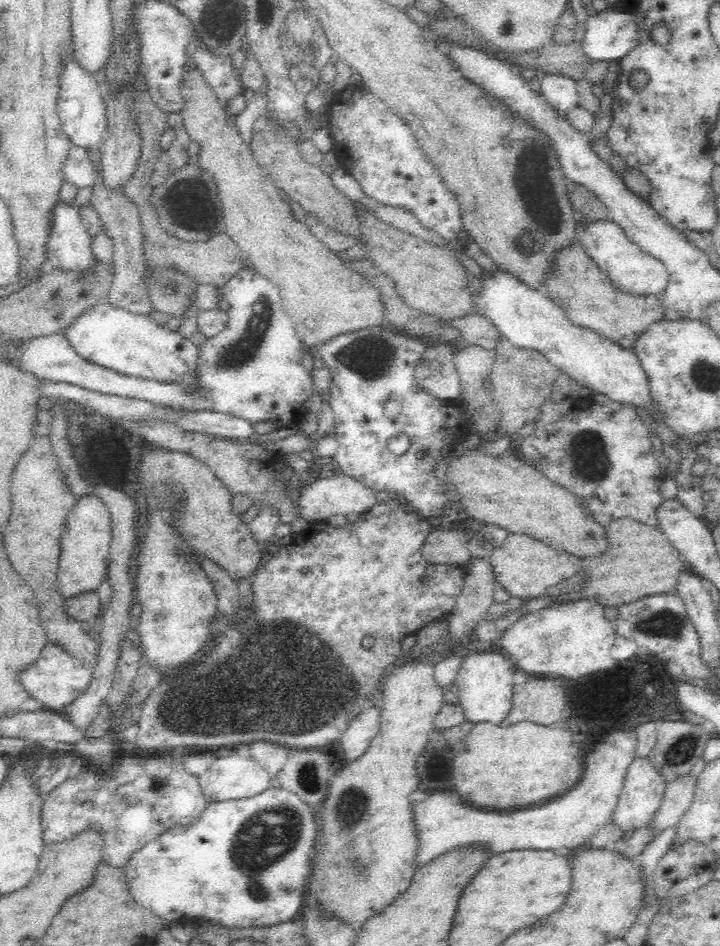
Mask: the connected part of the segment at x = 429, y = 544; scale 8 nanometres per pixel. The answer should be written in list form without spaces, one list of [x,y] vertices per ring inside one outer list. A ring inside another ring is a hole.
[[[439,530],[434,531],[430,538],[426,538],[424,556],[432,564],[447,564],[464,568],[470,556],[468,531]]]

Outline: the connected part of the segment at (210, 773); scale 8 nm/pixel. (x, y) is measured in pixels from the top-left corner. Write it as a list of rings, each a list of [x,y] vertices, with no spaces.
[[[218,752],[216,759],[209,768],[199,777],[201,788],[206,794],[208,802],[214,800],[238,800],[238,798],[250,798],[256,794],[262,794],[264,790],[271,788],[272,776],[244,752]]]

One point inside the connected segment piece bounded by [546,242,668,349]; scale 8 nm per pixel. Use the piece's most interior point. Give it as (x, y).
(585, 293)

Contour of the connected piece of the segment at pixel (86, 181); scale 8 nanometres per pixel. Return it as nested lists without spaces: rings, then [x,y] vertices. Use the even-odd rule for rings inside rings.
[[[74,144],[68,150],[61,171],[63,180],[74,184],[76,188],[93,186],[95,182],[95,165],[90,160],[86,148]]]

